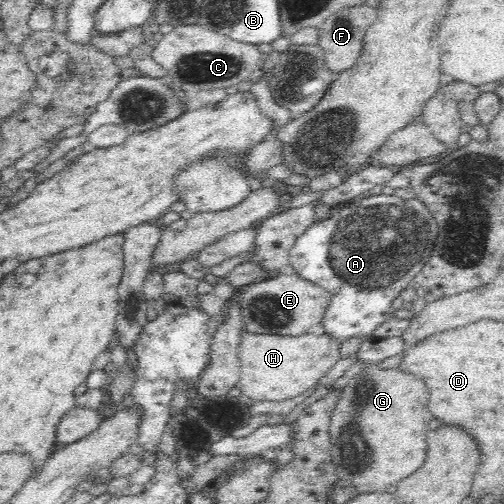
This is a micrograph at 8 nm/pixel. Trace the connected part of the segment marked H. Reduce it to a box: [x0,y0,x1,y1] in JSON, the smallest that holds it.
[237,330,341,400]

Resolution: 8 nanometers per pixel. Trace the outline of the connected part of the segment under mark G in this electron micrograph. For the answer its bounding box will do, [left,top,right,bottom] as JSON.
[329,363,432,493]

